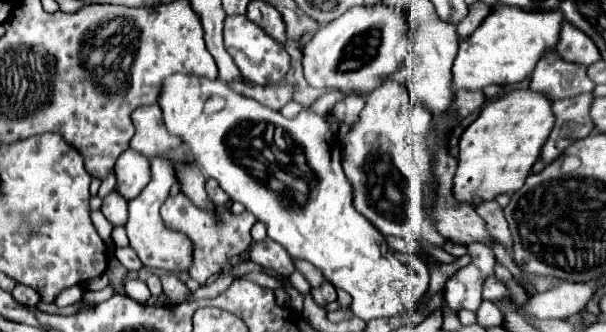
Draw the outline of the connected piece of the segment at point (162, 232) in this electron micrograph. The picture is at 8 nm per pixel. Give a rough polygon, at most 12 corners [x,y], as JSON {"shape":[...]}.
{"shape":[[156,156],[152,180],[128,202],[126,234],[144,266],[184,272],[192,242],[158,210],[176,162]]}

